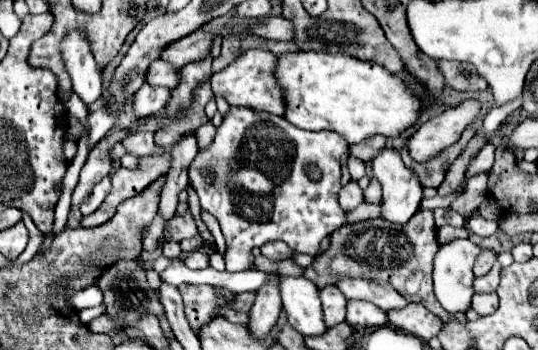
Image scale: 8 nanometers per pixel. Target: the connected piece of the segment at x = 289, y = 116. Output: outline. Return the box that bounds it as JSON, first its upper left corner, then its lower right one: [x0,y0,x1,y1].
[275,51,423,147]

